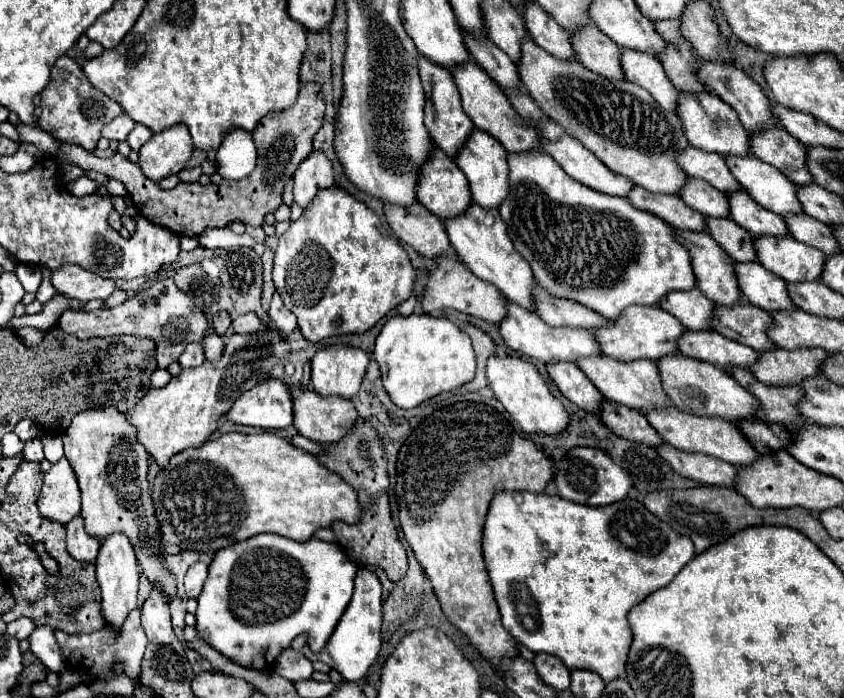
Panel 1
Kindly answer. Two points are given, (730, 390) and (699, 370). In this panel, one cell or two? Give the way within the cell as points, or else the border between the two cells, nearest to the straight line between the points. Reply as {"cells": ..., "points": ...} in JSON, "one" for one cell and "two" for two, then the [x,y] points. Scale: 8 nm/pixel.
{"cells":"one","points":[[714,380]]}

